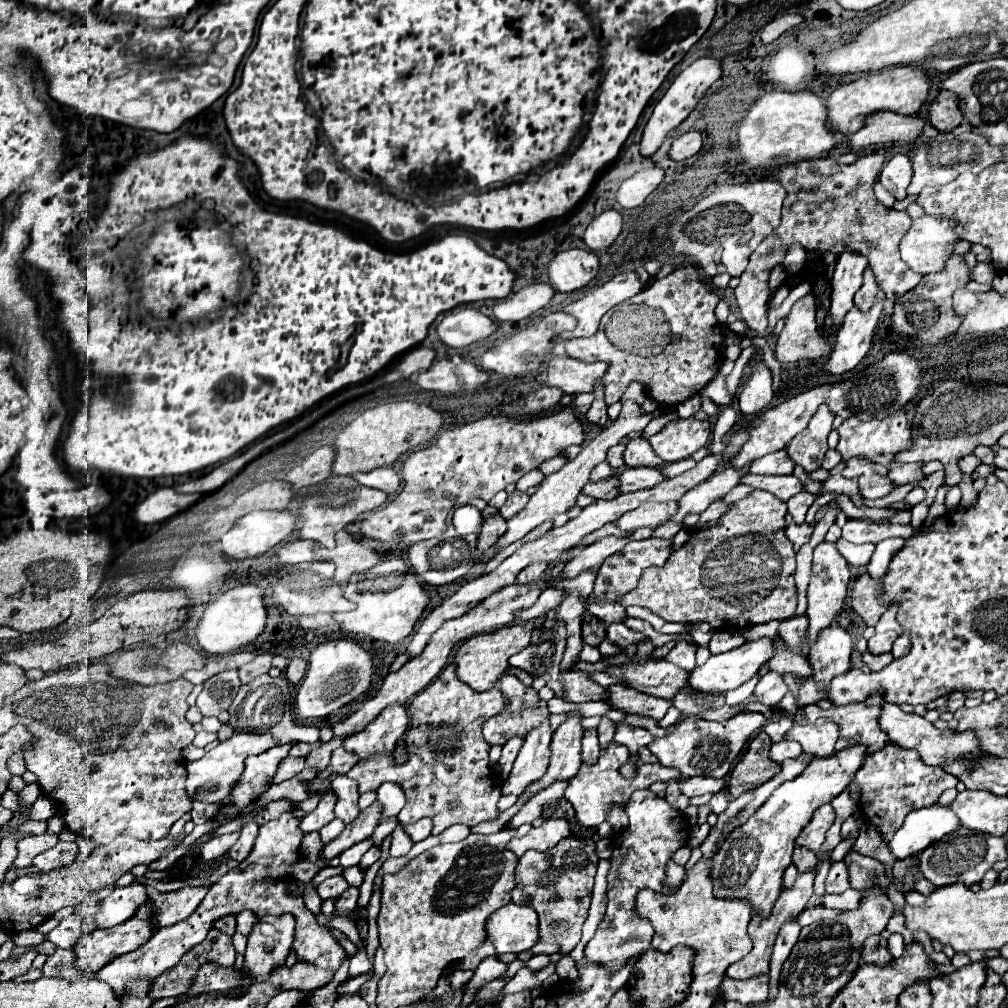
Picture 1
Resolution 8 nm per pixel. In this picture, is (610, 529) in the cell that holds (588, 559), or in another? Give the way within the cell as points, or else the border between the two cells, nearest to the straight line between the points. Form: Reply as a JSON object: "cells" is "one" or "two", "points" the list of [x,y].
{"cells":"two","points":[[583,548],[586,545],[592,544],[592,541],[598,540],[599,538],[605,536],[623,537],[627,534]]}

